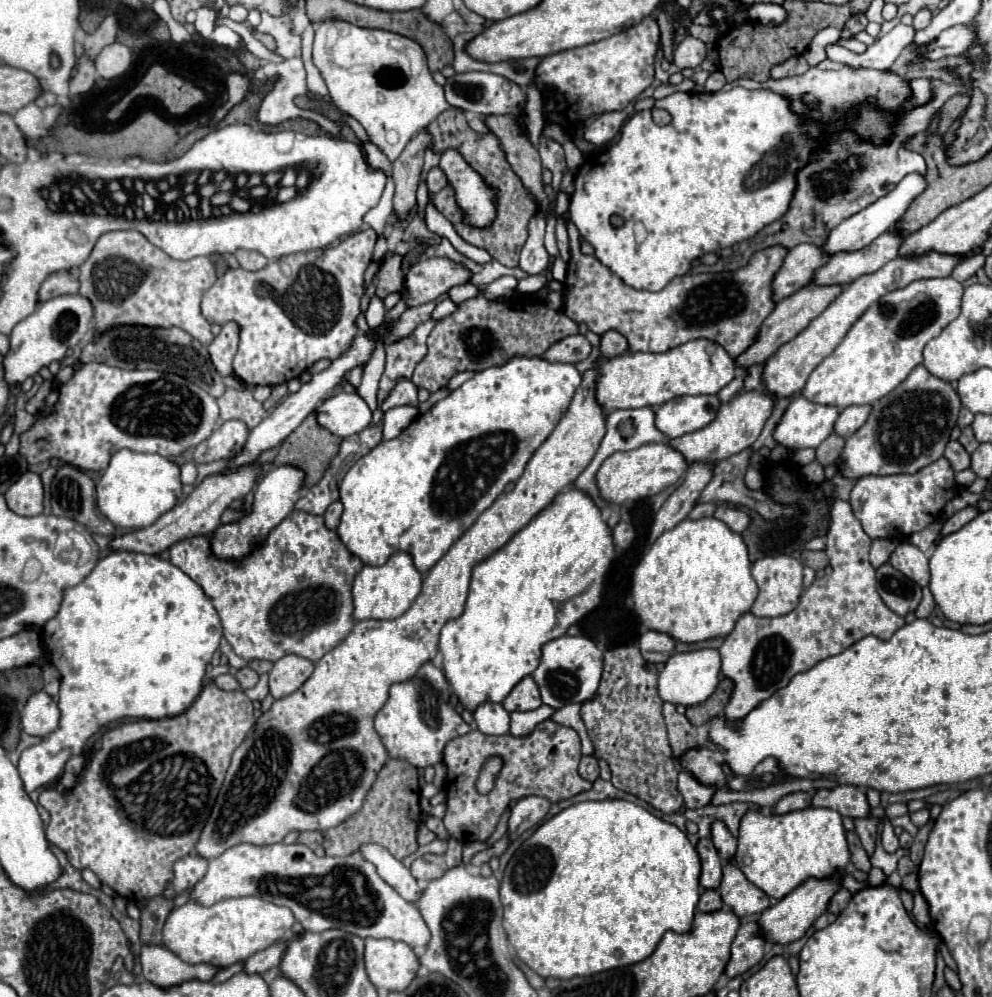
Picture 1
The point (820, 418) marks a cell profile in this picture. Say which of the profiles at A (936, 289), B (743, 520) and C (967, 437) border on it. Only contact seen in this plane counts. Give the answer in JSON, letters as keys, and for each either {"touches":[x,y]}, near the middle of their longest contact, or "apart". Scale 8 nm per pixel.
{"A":{"touches":[819,403]},"B":"apart","C":"apart"}

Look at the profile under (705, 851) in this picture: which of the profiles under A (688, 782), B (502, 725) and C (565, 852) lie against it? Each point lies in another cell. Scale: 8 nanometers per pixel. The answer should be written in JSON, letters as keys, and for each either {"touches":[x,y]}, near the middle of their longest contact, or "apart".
{"A":"apart","B":"apart","C":{"touches":[700,867]}}

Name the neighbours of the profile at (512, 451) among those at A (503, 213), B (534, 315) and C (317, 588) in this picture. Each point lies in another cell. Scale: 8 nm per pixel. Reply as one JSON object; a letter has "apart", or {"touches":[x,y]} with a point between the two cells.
{"A":"apart","B":{"touches":[509,359]},"C":{"touches":[348,548]}}

